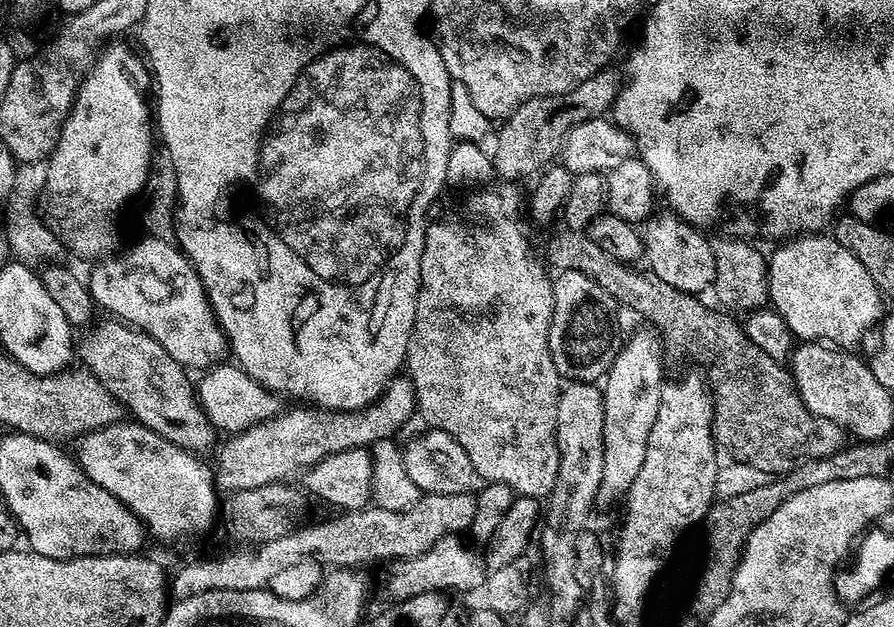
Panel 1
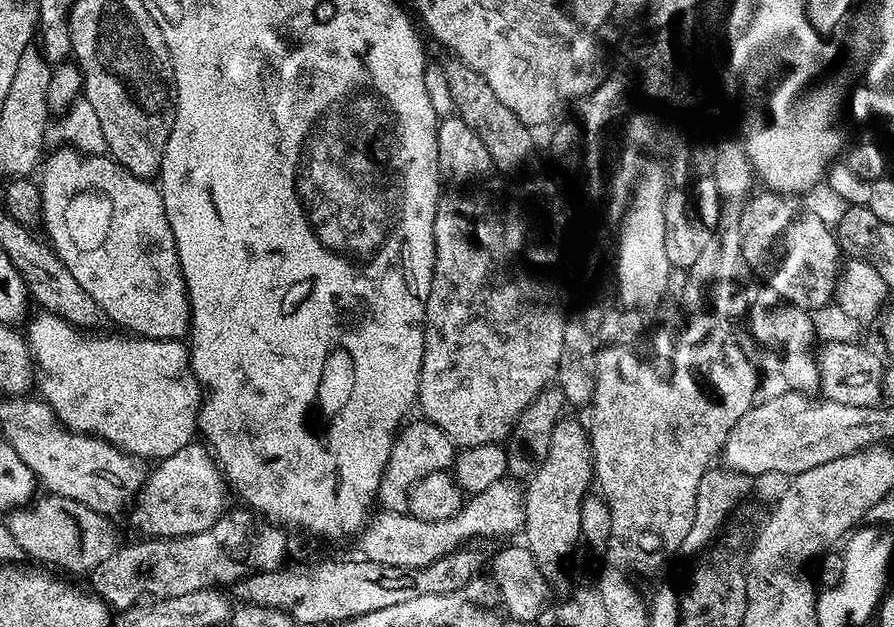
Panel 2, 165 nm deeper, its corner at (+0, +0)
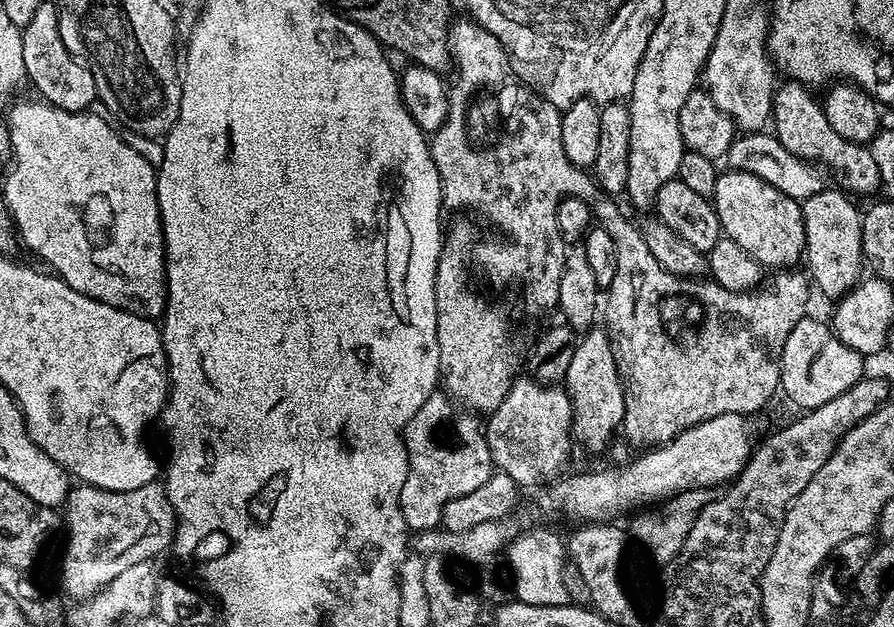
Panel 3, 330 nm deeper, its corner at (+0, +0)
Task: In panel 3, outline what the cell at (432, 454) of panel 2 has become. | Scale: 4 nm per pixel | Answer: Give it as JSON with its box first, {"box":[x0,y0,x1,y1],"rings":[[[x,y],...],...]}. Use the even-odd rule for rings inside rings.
{"box":[402,390,494,533],"rings":[[[437,390],[422,402],[418,414],[410,418],[403,430],[404,445],[408,450],[408,473],[406,486],[402,486],[402,518],[406,522],[409,533],[431,532],[441,527],[443,511],[448,502],[453,502],[462,495],[468,495],[482,486],[494,473],[492,455],[486,435],[485,425],[481,417],[471,410],[465,410],[451,396]]]}

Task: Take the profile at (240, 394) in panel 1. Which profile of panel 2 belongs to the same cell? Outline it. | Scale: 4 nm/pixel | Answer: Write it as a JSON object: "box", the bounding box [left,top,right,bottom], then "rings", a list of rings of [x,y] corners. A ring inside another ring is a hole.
{"box":[26,311,202,462],"rings":[[[41,311],[39,315],[40,316],[34,318],[32,316],[26,324],[26,327],[28,326],[28,332],[26,331],[28,349],[32,351],[32,362],[35,371],[38,373],[39,395],[52,407],[52,413],[58,417],[61,424],[65,424],[71,432],[82,432],[85,436],[96,436],[100,440],[110,442],[115,448],[129,452],[132,456],[138,456],[145,462],[159,462],[165,460],[166,458],[170,458],[170,454],[178,454],[178,450],[182,450],[182,446],[193,443],[194,437],[198,432],[202,389],[190,363],[189,345],[185,343],[183,339],[150,340],[135,334],[120,334],[124,336],[96,336],[100,334],[89,334],[87,331],[78,329],[74,327],[73,324],[68,324],[62,318],[58,318],[49,312]]]}

